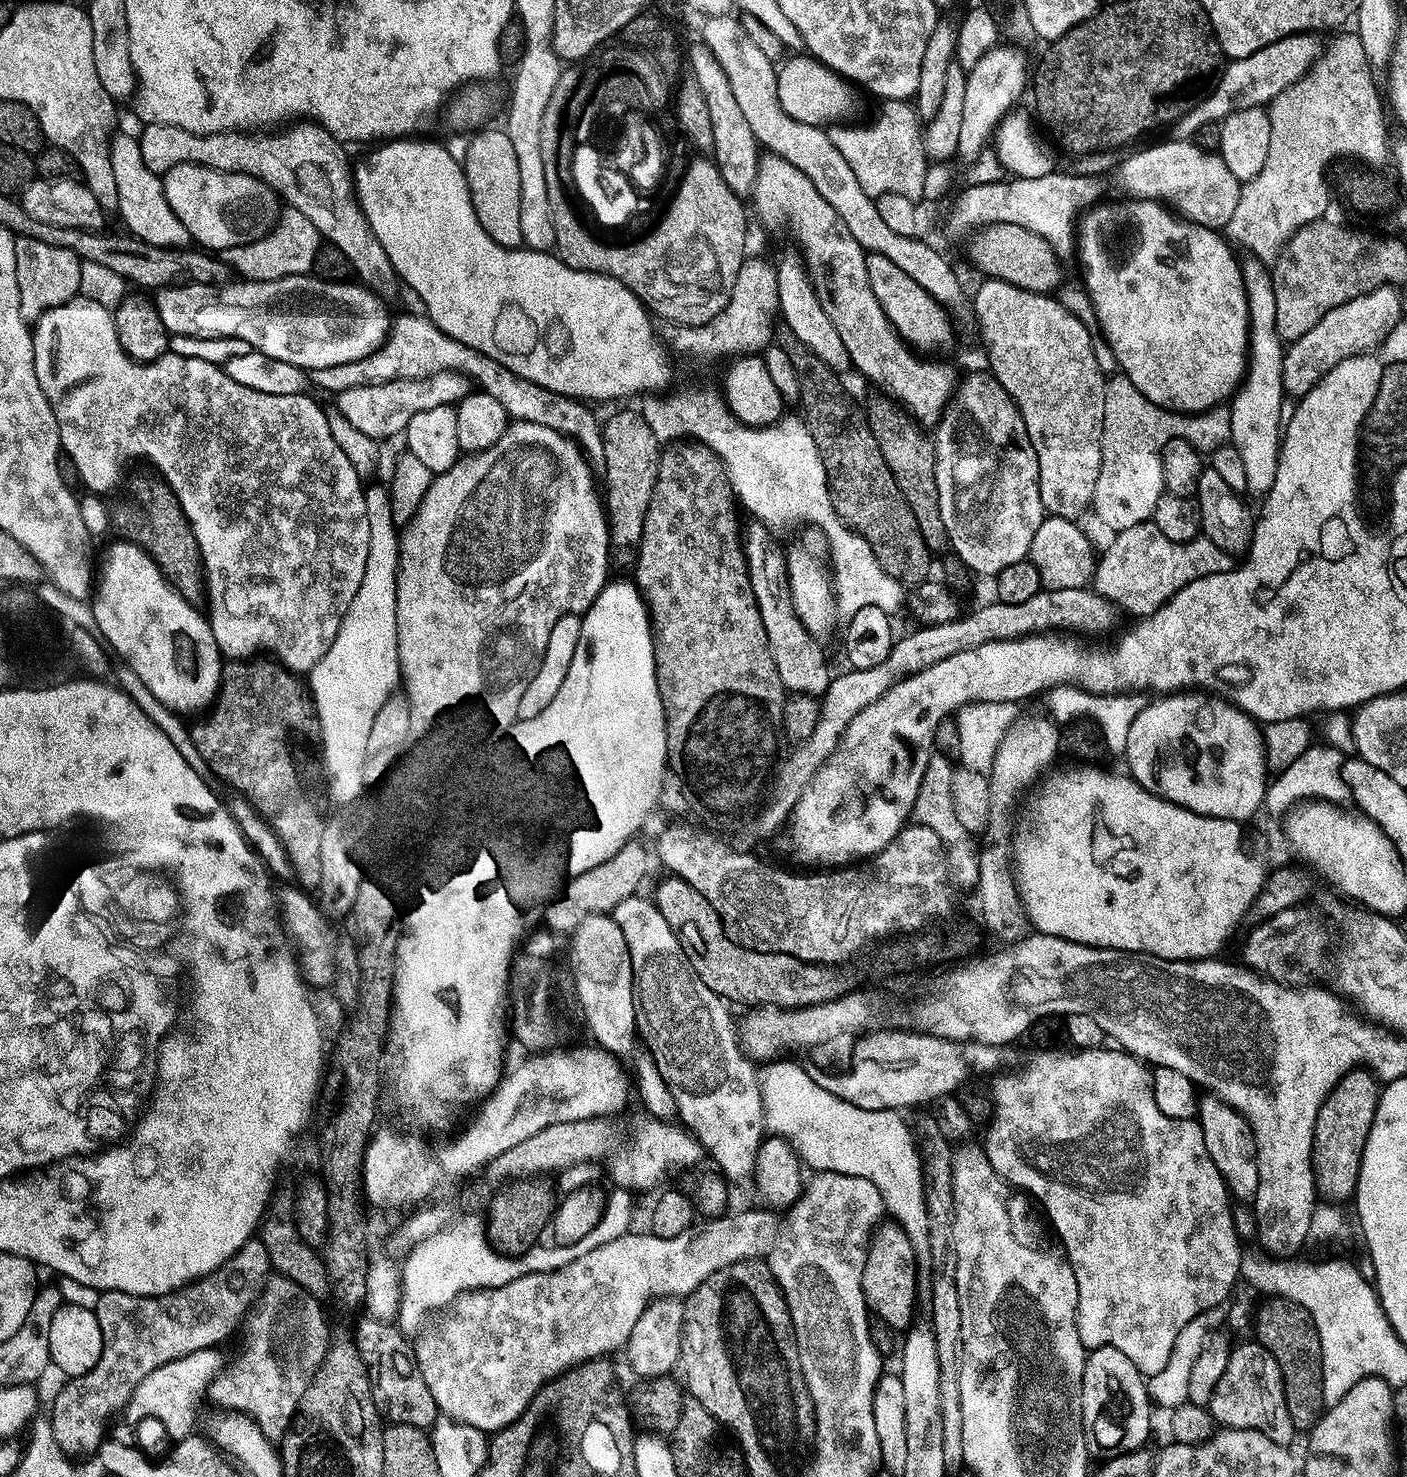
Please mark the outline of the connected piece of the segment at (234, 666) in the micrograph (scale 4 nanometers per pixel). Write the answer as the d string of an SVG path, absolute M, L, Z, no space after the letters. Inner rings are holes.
M268 658L229 663L223 669L220 690L214 701L216 712L207 713L205 724L193 726L192 744L205 766L218 779L225 780L235 795L247 798L252 809L274 830L286 850L288 867L291 875L296 875L299 887L316 890L321 881L321 841L326 821L324 799L329 799L330 789L324 771L324 743L316 704L309 685L300 680L303 679L297 673L289 672L283 664Z

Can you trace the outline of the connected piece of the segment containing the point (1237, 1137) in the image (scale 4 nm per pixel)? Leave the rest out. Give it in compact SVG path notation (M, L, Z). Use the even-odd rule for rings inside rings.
M1208 1094L1205 1097L1199 1101L1198 1123L1202 1130L1202 1136L1206 1138L1206 1150L1214 1162L1214 1166L1218 1166L1229 1193L1237 1201L1251 1201L1256 1195L1260 1181L1258 1162L1256 1161L1256 1139L1252 1128L1248 1125L1245 1116L1241 1116L1236 1109L1231 1108L1219 1096Z

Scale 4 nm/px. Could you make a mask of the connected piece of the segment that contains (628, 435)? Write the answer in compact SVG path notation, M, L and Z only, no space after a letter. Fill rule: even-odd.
M639 411L616 412L608 421L605 419L602 424L602 442L604 443L602 488L606 493L610 544L614 549L615 563L617 560L620 564L631 565L634 550L640 547L646 510L654 494L662 442L654 434L654 430L650 430L650 422L646 422L646 418Z

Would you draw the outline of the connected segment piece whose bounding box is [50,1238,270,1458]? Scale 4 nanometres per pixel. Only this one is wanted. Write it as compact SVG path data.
M253 1238L237 1250L218 1274L197 1279L189 1283L192 1284L189 1288L181 1287L167 1296L135 1296L125 1292L101 1291L94 1311L102 1330L104 1349L89 1372L84 1376L71 1377L68 1384L62 1386L62 1390L52 1398L50 1423L54 1442L58 1442L69 1458L88 1456L91 1452L93 1455L106 1440L104 1431L108 1428L108 1415L115 1408L126 1408L134 1390L152 1370L192 1351L215 1349L222 1345L224 1331L234 1331L236 1323L245 1319L253 1303L252 1291L267 1274L268 1268L268 1247L263 1239Z

